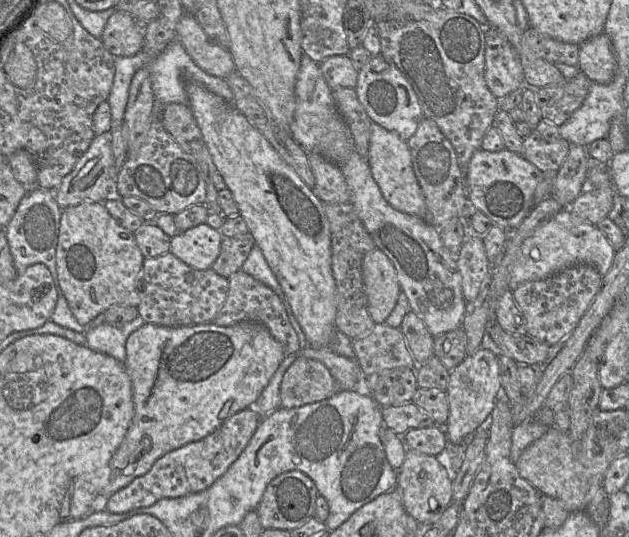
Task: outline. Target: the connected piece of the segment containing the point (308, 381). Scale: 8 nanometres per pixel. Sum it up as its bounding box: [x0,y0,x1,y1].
[281,356,338,409]

